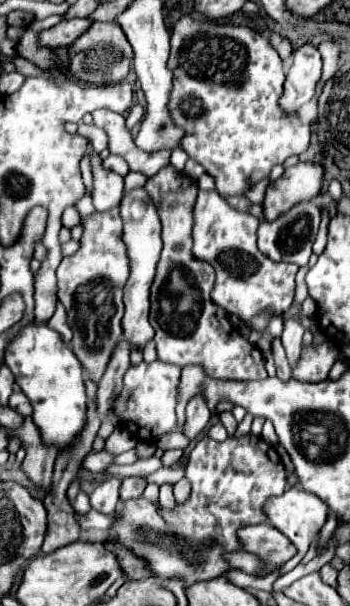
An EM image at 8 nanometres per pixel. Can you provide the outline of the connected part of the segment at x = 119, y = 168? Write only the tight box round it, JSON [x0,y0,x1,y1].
[102,154,130,176]

